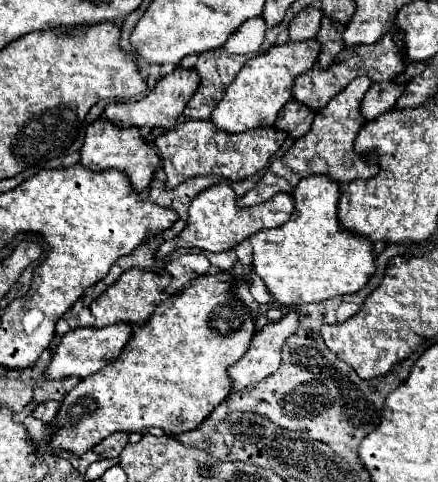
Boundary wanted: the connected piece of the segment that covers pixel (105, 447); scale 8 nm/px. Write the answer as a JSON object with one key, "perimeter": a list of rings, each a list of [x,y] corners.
{"perimeter":[[[119,432],[119,434],[111,434],[107,436],[103,442],[99,442],[93,452],[103,456],[103,458],[117,458],[121,454],[121,450],[127,446],[129,442],[129,434],[127,432]]]}

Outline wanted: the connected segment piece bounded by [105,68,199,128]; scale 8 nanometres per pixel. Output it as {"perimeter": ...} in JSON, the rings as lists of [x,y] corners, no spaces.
{"perimeter":[[[177,68],[175,72],[163,76],[155,84],[155,88],[149,92],[149,96],[145,96],[141,100],[135,100],[135,102],[113,102],[105,108],[105,116],[111,118],[111,122],[121,126],[121,128],[129,128],[129,126],[171,128],[171,126],[175,126],[175,122],[177,122],[181,110],[185,108],[185,104],[189,102],[189,98],[195,94],[197,86],[199,86],[199,74],[195,70]]]}

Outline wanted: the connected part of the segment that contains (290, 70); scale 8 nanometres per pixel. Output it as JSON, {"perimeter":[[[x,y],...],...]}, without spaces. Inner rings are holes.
{"perimeter":[[[315,40],[309,42],[287,42],[281,46],[271,46],[267,54],[253,56],[245,62],[243,70],[237,74],[235,82],[227,88],[227,94],[219,102],[219,106],[213,110],[211,120],[221,128],[227,130],[229,134],[239,134],[245,130],[253,130],[257,126],[273,126],[277,112],[293,98],[291,88],[293,80],[307,72],[313,64],[315,58],[319,56],[319,42],[317,42],[317,52],[313,50]]]}

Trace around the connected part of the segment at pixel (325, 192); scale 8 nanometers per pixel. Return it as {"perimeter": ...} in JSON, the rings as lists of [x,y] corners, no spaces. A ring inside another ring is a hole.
{"perimeter":[[[323,174],[303,178],[293,192],[295,210],[289,222],[279,228],[259,230],[249,238],[253,244],[253,268],[265,280],[279,306],[299,306],[355,294],[375,274],[373,242],[347,232],[337,220],[339,192],[339,182],[323,178]]]}

